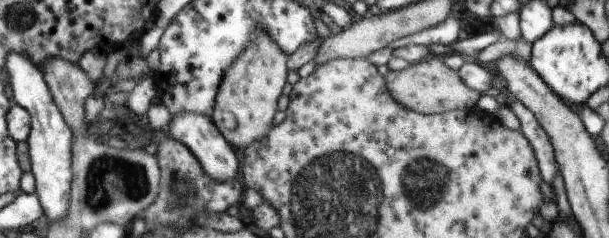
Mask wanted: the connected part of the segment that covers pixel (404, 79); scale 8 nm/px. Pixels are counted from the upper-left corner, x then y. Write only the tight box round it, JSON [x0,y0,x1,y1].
[384,56,479,114]

